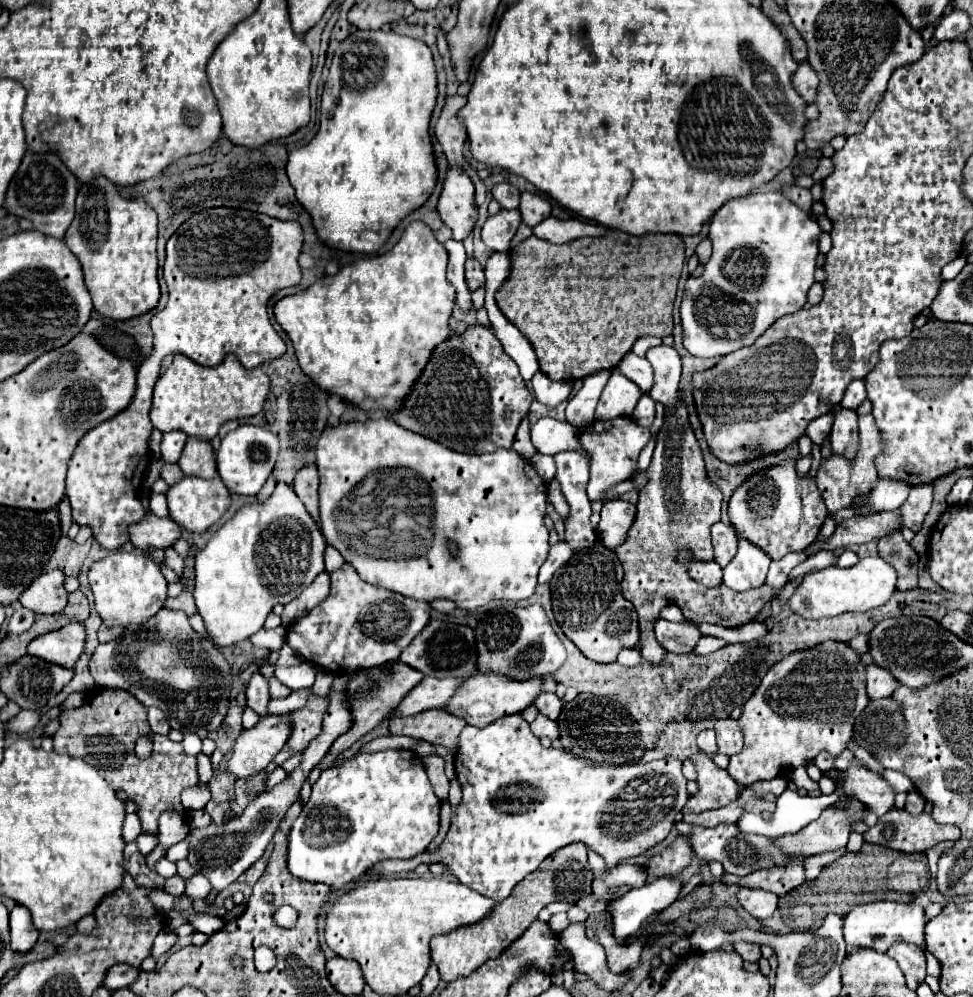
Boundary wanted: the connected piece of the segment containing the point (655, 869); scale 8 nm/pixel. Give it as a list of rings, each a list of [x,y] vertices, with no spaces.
[[[678,835],[672,845],[668,845],[660,855],[654,855],[648,865],[648,881],[660,879],[660,877],[678,877],[684,867],[688,867],[692,861],[692,845],[688,835]]]

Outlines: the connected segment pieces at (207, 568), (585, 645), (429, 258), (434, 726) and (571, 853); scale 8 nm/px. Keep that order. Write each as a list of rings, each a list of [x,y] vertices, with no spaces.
[[[278,483],[274,493],[266,501],[254,501],[240,507],[234,517],[224,523],[208,541],[208,545],[196,555],[196,589],[194,599],[198,613],[202,615],[210,637],[226,647],[248,639],[252,633],[260,631],[266,615],[276,603],[290,603],[298,597],[322,571],[324,571],[324,549],[326,539],[320,533],[316,521],[300,497],[296,497],[294,485]]]
[[[596,543],[590,549],[576,551],[568,565],[564,565],[550,581],[552,607],[558,625],[564,629],[564,635],[596,663],[616,661],[620,649],[632,649],[640,639],[636,609],[622,595],[622,577],[624,569],[616,553],[602,543]]]
[[[412,221],[392,251],[356,259],[336,275],[324,275],[304,291],[282,297],[274,305],[274,315],[292,339],[302,371],[320,383],[324,391],[338,393],[360,409],[386,413],[400,407],[422,373],[430,351],[450,337],[448,319],[452,315],[454,289],[446,279],[446,265],[448,253],[434,237],[434,231],[422,221]]]
[[[430,709],[416,713],[414,717],[394,715],[390,719],[390,733],[410,735],[416,739],[424,739],[432,745],[446,745],[452,753],[456,753],[458,735],[464,725],[466,721],[462,717],[456,717],[446,709]]]
[[[584,843],[566,845],[546,857],[536,871],[532,871],[516,889],[512,889],[510,897],[500,901],[484,921],[476,921],[476,925],[464,925],[464,929],[454,929],[452,933],[440,933],[432,937],[432,961],[436,963],[440,977],[444,981],[454,981],[460,975],[468,975],[478,969],[486,959],[496,959],[512,941],[516,941],[528,925],[538,917],[538,913],[552,901],[564,901],[576,905],[580,897],[592,893],[592,869],[586,855]]]

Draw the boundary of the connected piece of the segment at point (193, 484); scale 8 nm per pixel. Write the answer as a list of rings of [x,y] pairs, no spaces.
[[[184,477],[176,485],[172,485],[166,493],[168,499],[168,511],[170,517],[186,531],[190,533],[204,533],[208,527],[212,527],[228,509],[230,505],[230,491],[222,483],[220,477],[214,479],[200,479],[200,477]]]

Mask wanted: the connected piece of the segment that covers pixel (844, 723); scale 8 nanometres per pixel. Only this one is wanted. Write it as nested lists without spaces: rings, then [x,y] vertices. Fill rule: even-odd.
[[[824,641],[812,649],[804,649],[784,657],[766,673],[760,687],[742,707],[742,717],[738,719],[738,723],[744,731],[744,749],[738,755],[730,757],[730,765],[726,769],[728,775],[738,785],[750,785],[754,781],[768,781],[778,777],[786,765],[806,765],[822,749],[826,749],[830,755],[838,755],[852,739],[854,719],[864,711],[868,701],[866,667],[860,665],[860,655],[856,655],[846,643]]]

